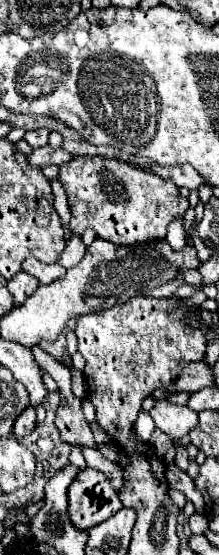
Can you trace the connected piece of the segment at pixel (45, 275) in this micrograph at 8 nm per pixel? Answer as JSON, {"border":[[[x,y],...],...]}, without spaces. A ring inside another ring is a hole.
{"border":[[[29,257],[27,261],[23,261],[23,271],[33,275],[33,277],[37,277],[41,285],[49,285],[55,279],[65,275],[65,269],[61,265],[55,265],[55,263],[53,265],[45,265],[45,263],[37,261],[35,257]]]}

